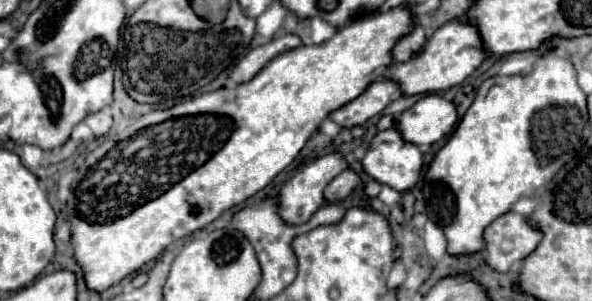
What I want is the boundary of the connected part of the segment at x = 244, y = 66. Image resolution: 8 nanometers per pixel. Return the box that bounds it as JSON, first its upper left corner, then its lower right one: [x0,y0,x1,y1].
[231,35,301,83]

